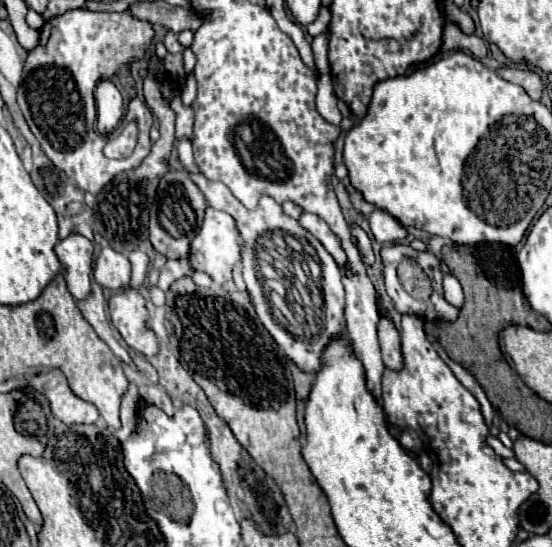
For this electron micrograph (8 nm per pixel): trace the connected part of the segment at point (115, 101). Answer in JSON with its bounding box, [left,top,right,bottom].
[96,81,124,135]

